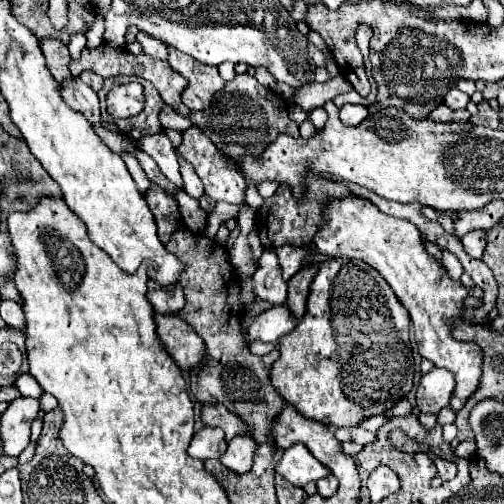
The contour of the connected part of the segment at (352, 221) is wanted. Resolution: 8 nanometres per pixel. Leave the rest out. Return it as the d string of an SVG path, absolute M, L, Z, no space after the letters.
M366 198L332 200L324 214L324 224L314 236L312 246L326 256L346 256L370 264L390 284L398 300L410 312L418 352L438 368L446 368L456 378L450 406L458 412L464 408L470 394L476 392L482 376L482 348L474 342L460 342L452 336L454 322L460 318L464 300L468 296L482 296L476 286L468 290L460 280L450 280L444 266L440 266L422 246L422 236L412 222L392 218L380 212Z

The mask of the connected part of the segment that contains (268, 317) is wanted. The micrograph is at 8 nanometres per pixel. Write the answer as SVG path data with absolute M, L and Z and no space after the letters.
M286 304L272 306L262 312L256 320L244 320L242 332L246 342L262 340L262 342L278 342L282 336L296 328L296 318L290 314Z

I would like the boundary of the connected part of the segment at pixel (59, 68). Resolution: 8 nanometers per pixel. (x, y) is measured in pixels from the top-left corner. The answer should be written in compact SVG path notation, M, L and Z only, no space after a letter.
M42 38L40 44L42 44L44 58L46 58L46 66L52 72L52 76L56 80L60 80L60 82L66 80L66 78L70 78L72 76L70 70L68 70L68 58L70 58L70 54L68 54L66 44L60 42L60 40L56 40L56 38Z

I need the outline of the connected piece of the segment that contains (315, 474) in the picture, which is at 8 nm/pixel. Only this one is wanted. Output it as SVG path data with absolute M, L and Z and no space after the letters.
M294 444L282 452L282 458L276 462L276 474L284 476L294 486L306 486L312 480L320 480L328 474L304 444Z

